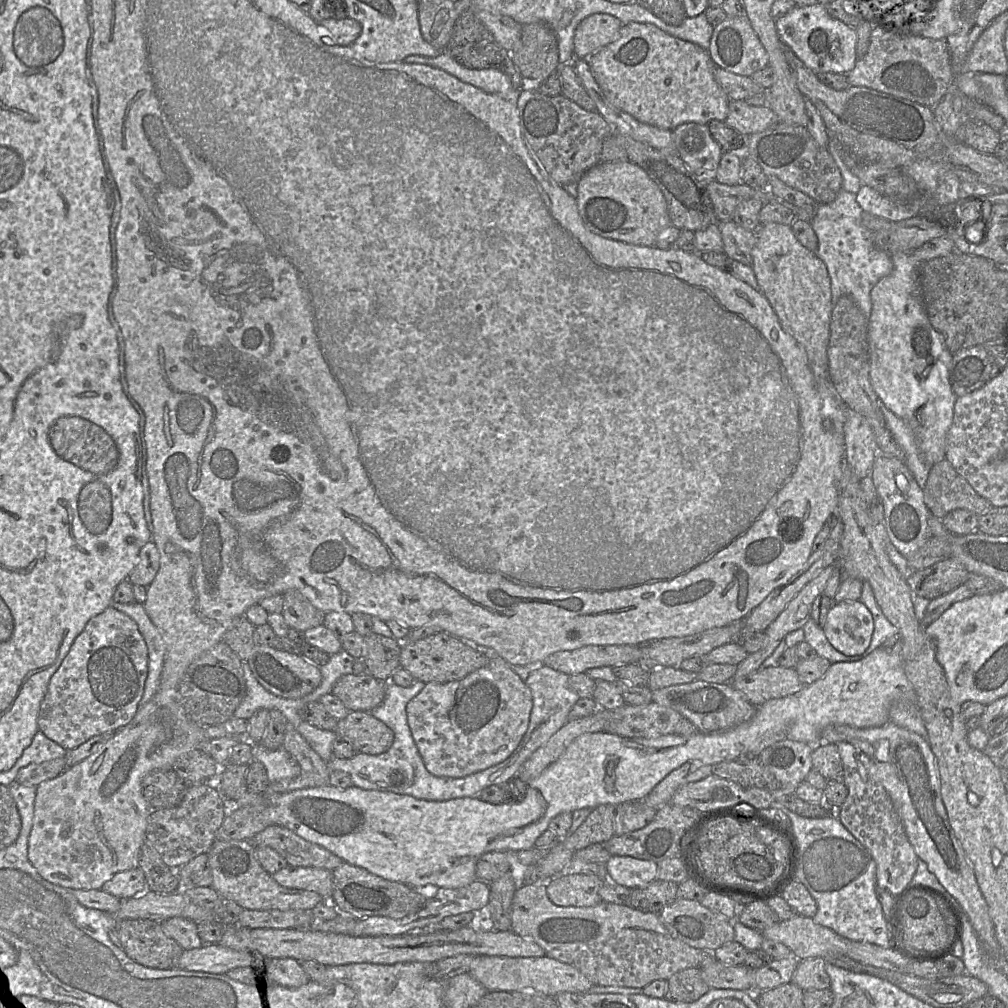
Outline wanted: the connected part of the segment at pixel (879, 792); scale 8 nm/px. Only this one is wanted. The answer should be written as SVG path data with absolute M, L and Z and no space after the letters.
M837 742L836 745L843 765L842 779L848 789L844 803L836 809L836 816L874 859L877 889L894 896L911 882L919 858L909 842L890 796L877 777L874 761L850 743Z

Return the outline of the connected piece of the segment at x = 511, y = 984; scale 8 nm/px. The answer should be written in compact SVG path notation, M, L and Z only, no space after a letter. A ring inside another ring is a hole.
M547 955L543 957L475 956L468 973L488 991L531 991L550 997L562 992L584 994L594 985L576 967Z

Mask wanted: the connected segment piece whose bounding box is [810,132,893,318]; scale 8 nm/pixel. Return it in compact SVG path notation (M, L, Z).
M829 132L828 150L842 175L842 189L836 199L827 204L818 204L816 214L810 224L818 238L816 255L825 263L830 278L833 304L844 296L851 296L862 312L869 318L872 308L870 293L872 288L893 269L891 255L874 244L874 232L862 223L863 209L856 201L856 193L862 183L849 169L842 158L842 145L838 136Z

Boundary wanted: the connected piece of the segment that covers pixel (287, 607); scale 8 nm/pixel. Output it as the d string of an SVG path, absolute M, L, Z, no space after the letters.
M287 590L282 593L283 616L288 628L299 633L323 625L325 612L317 609L310 601L297 590Z

